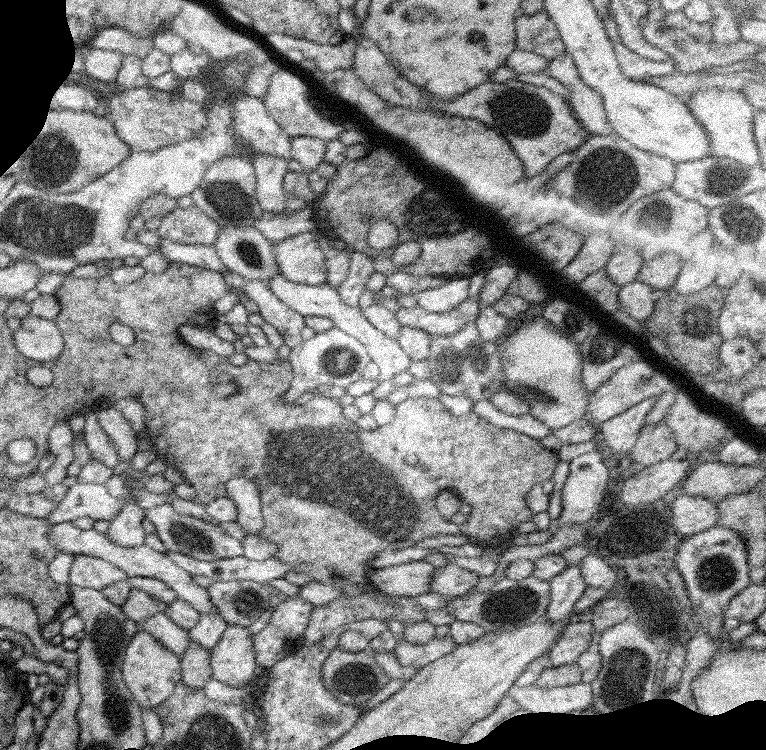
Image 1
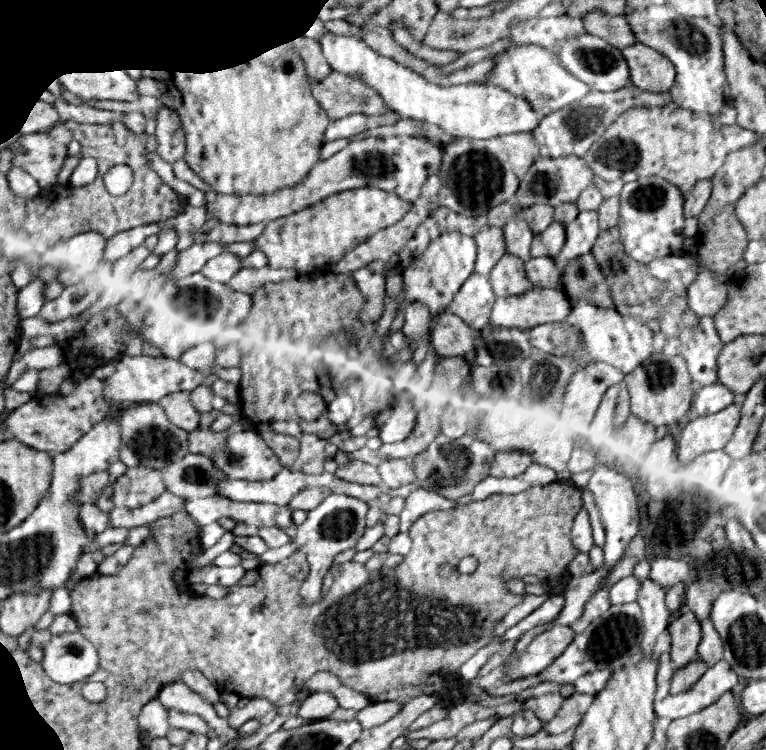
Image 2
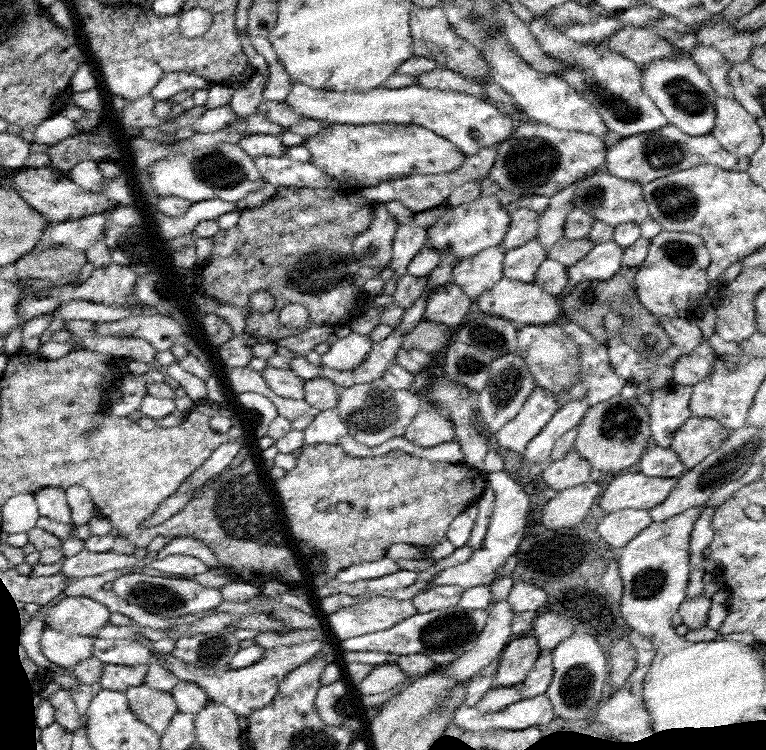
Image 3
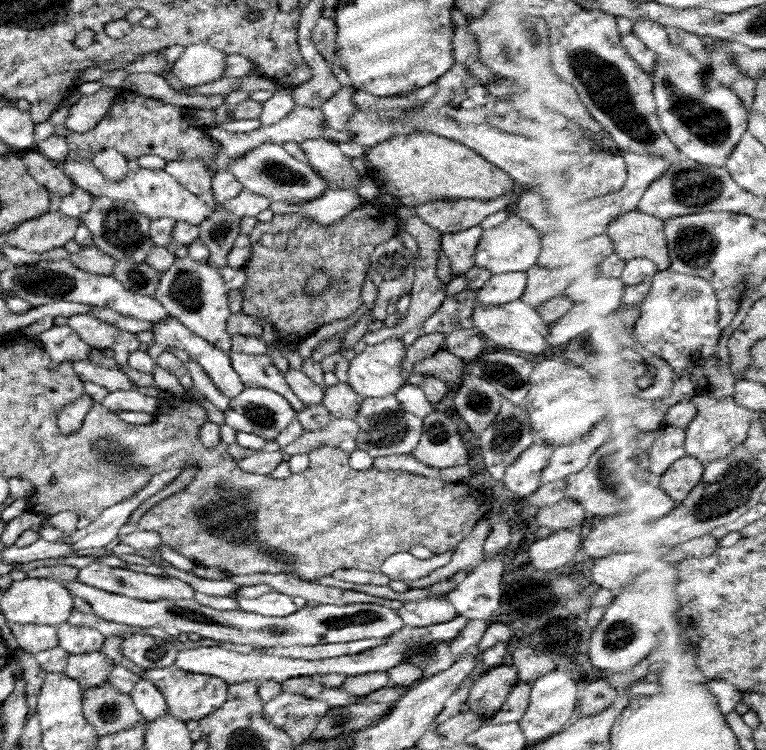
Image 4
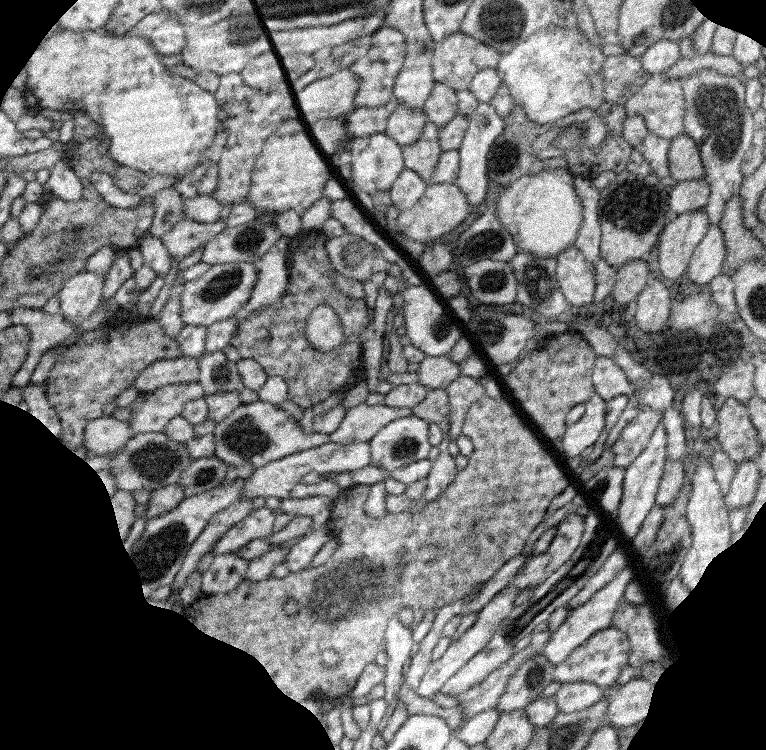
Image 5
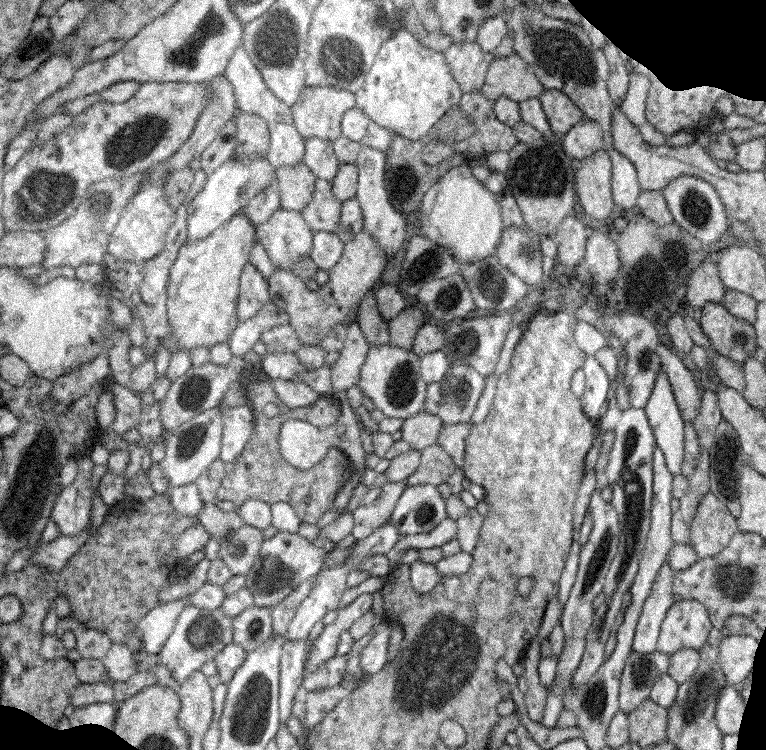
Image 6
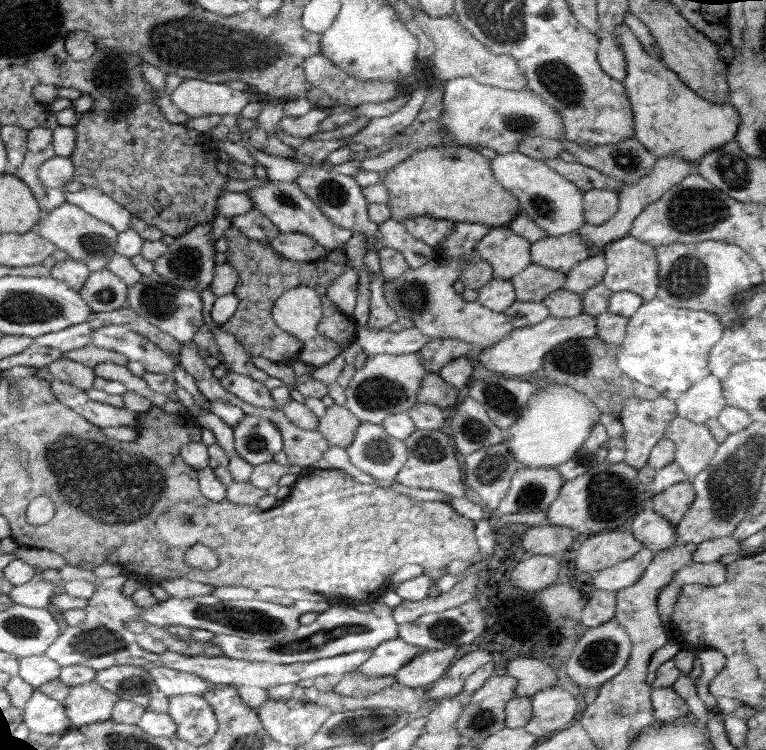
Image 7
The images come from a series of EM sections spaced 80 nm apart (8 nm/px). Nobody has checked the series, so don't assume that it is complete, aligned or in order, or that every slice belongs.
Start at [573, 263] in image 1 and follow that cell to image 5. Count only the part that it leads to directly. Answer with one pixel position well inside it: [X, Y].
[406, 125]

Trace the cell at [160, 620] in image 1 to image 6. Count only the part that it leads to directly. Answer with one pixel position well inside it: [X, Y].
[692, 727]

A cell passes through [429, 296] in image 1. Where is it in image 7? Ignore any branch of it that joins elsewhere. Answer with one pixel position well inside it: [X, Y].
[387, 384]

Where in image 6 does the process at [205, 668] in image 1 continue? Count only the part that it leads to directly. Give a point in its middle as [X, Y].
[730, 712]

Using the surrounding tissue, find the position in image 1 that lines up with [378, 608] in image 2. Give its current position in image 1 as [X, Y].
[327, 454]

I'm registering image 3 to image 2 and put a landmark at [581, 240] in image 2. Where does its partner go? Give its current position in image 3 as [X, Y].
[605, 262]

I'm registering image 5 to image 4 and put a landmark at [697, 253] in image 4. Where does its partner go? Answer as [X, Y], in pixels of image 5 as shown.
[505, 20]

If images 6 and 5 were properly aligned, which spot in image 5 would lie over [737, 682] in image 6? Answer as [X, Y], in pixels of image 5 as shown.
[626, 729]

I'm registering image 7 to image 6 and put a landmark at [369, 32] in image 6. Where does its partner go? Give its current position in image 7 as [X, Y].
[718, 298]

